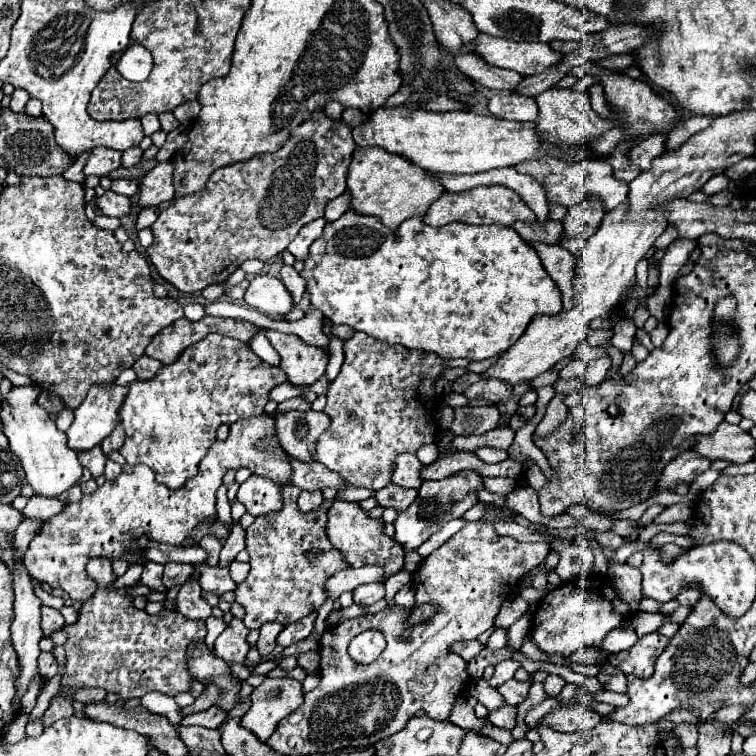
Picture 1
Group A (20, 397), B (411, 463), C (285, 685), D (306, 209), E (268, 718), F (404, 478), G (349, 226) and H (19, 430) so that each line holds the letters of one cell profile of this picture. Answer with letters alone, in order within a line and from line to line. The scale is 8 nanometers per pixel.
A H
B F
C E
D
G

